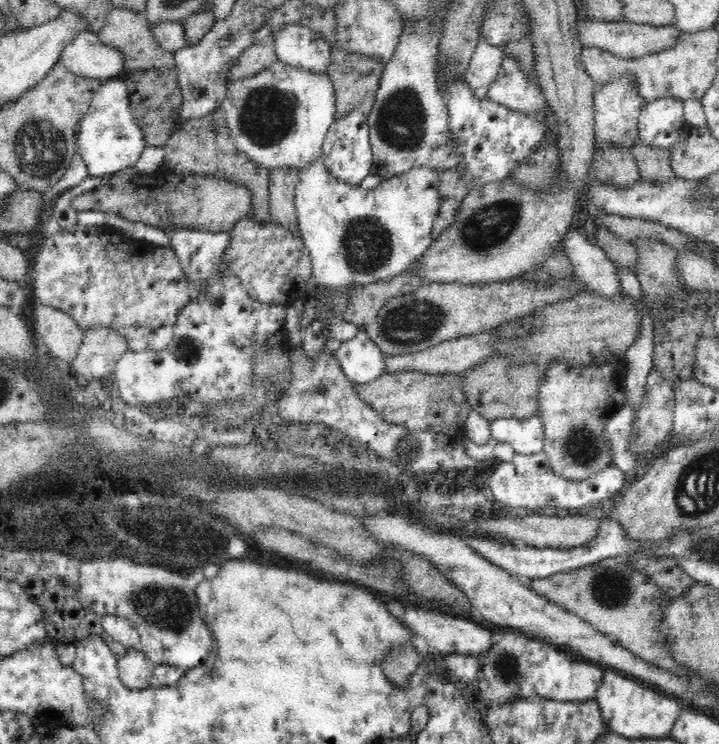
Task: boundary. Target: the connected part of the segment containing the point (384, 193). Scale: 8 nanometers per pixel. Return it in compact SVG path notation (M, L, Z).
M322 156L317 162L299 171L295 189L295 207L299 230L310 252L312 283L338 290L342 286L368 285L386 281L403 273L420 259L430 248L434 219L440 210L438 190L439 172L430 167L416 167L383 180L374 190L340 183L324 166Z

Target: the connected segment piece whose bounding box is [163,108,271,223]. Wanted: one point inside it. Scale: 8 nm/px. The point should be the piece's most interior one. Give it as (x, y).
(203, 147)

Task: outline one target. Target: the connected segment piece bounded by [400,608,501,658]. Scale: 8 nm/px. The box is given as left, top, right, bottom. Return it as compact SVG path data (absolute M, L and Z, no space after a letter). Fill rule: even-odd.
M410 608L400 617L400 620L413 636L421 636L430 647L445 654L460 653L482 658L501 638L501 634L494 634L490 630L474 624L474 622L468 622L466 618L452 618L452 616L444 616L444 614L426 610Z

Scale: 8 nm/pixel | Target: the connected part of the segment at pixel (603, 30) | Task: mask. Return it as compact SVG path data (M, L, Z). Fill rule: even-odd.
M580 20L576 22L578 27L578 39L582 46L588 48L601 48L607 50L620 58L636 60L647 54L656 54L660 50L668 50L669 47L676 46L678 38L683 34L672 26L652 26L648 24L634 24L632 22L602 22L601 20Z

